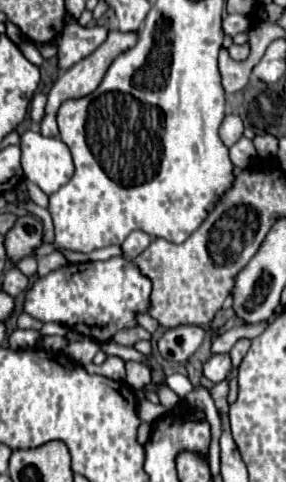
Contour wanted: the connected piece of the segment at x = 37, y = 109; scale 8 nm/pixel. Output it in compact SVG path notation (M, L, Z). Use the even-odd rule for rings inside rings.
M37 93L33 97L33 101L31 101L31 117L33 117L33 121L37 121L37 123L41 121L43 111L45 111L45 103L47 103L47 97L43 93Z

